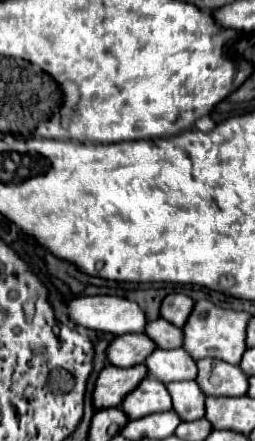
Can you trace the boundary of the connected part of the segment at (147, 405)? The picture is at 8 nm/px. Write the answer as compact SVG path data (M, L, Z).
M146 377L122 401L122 409L130 415L130 419L138 419L144 415L160 413L160 411L170 411L172 399L170 399L170 393L166 391L164 383L158 383L158 379L154 379L154 377Z

